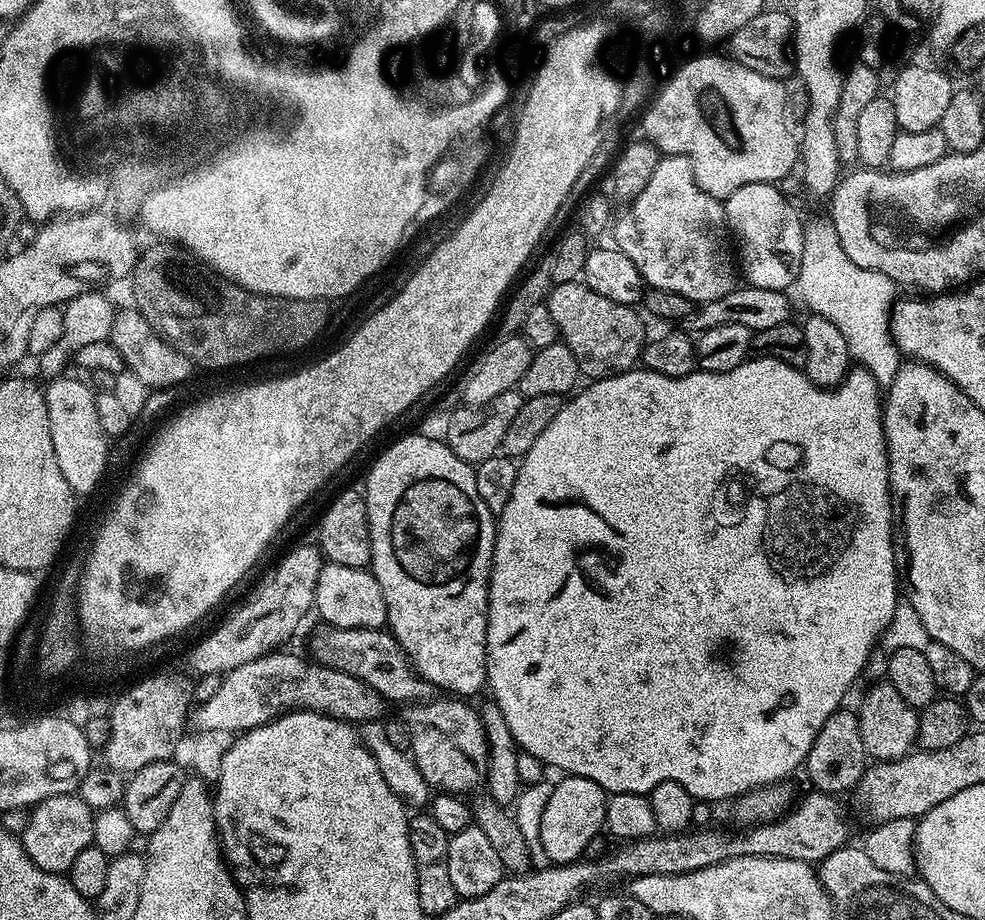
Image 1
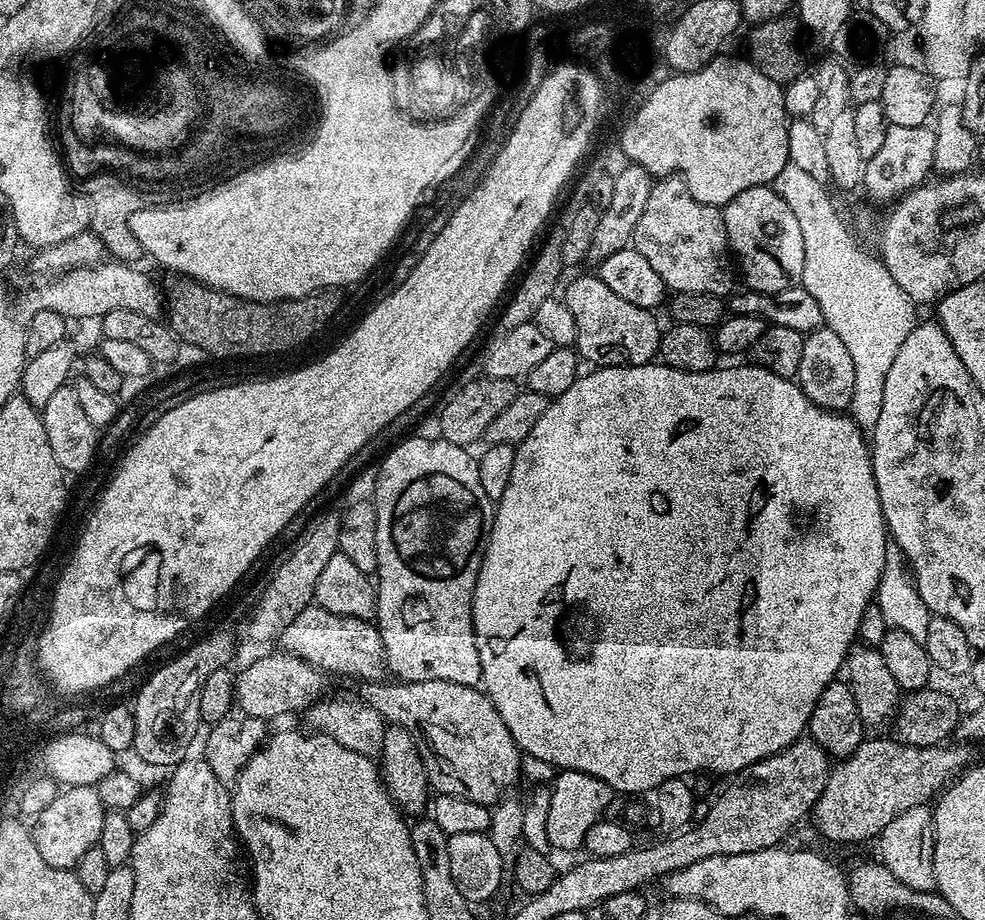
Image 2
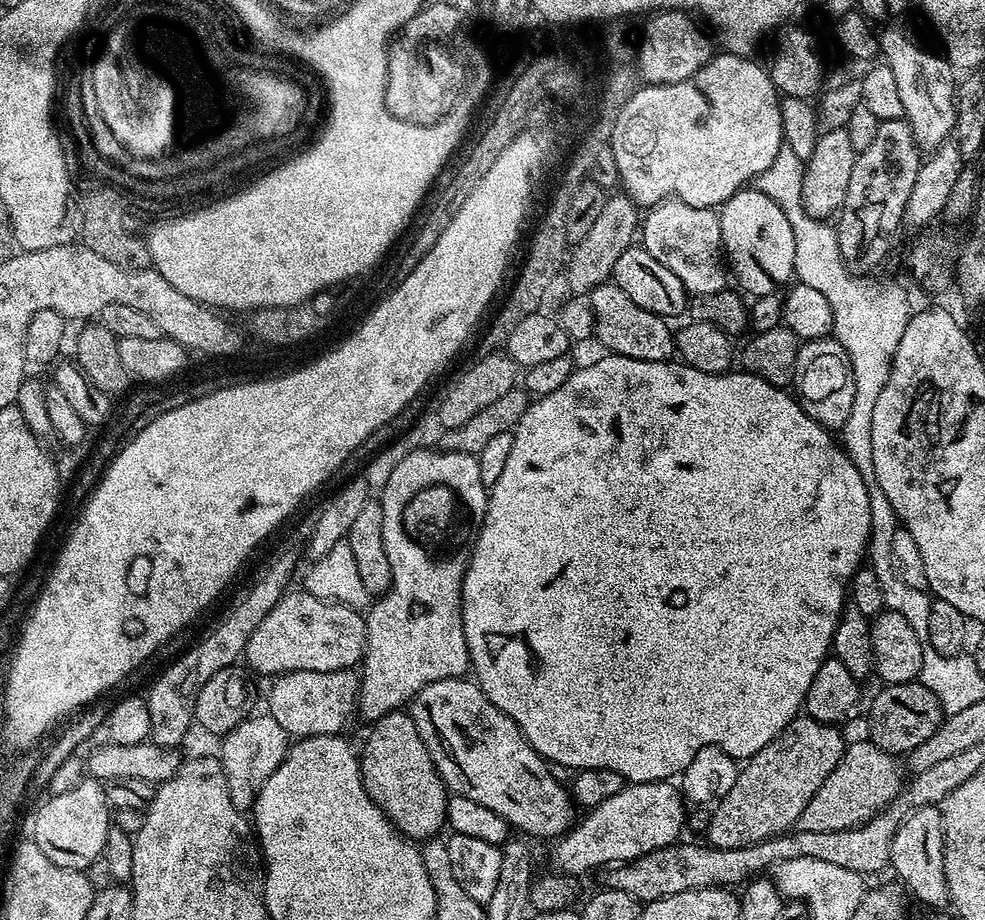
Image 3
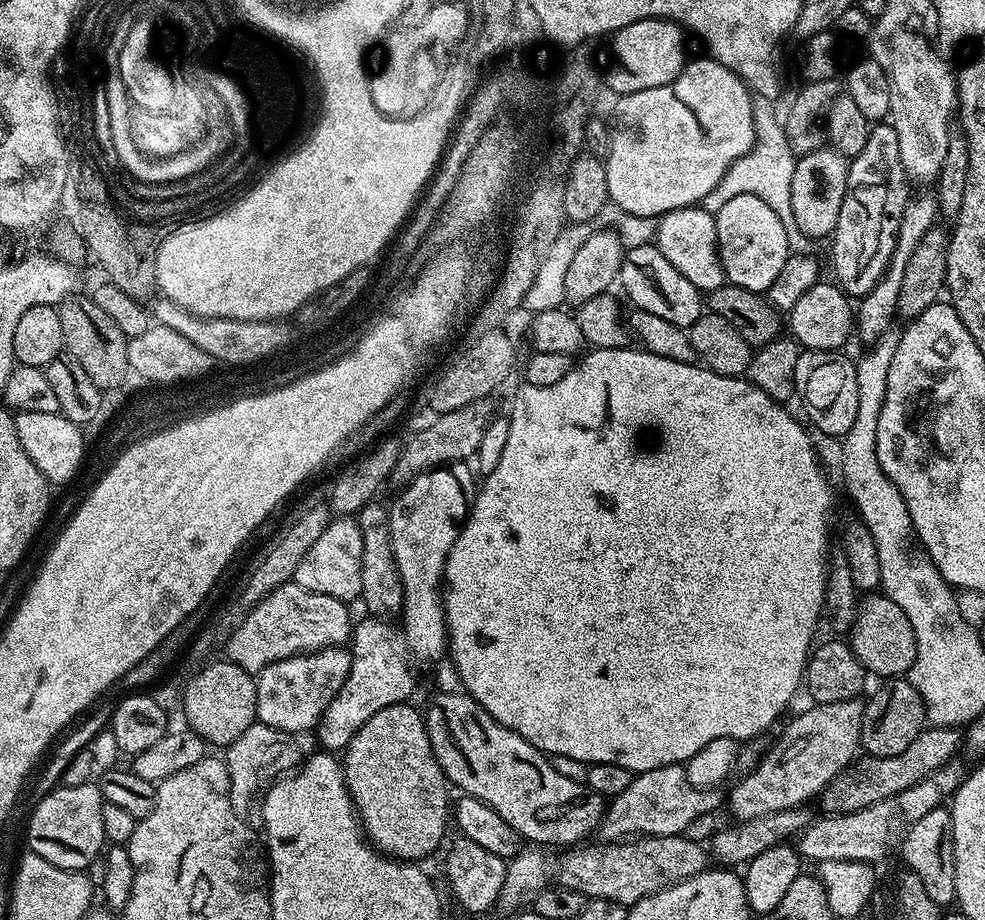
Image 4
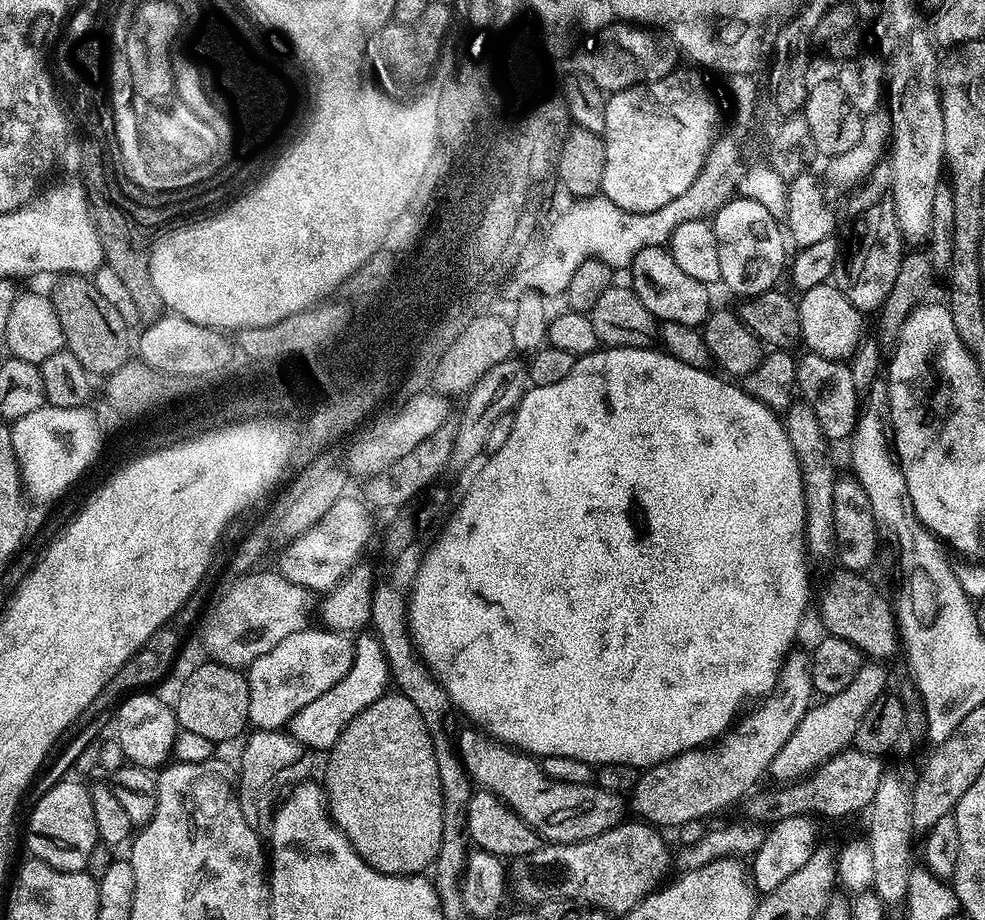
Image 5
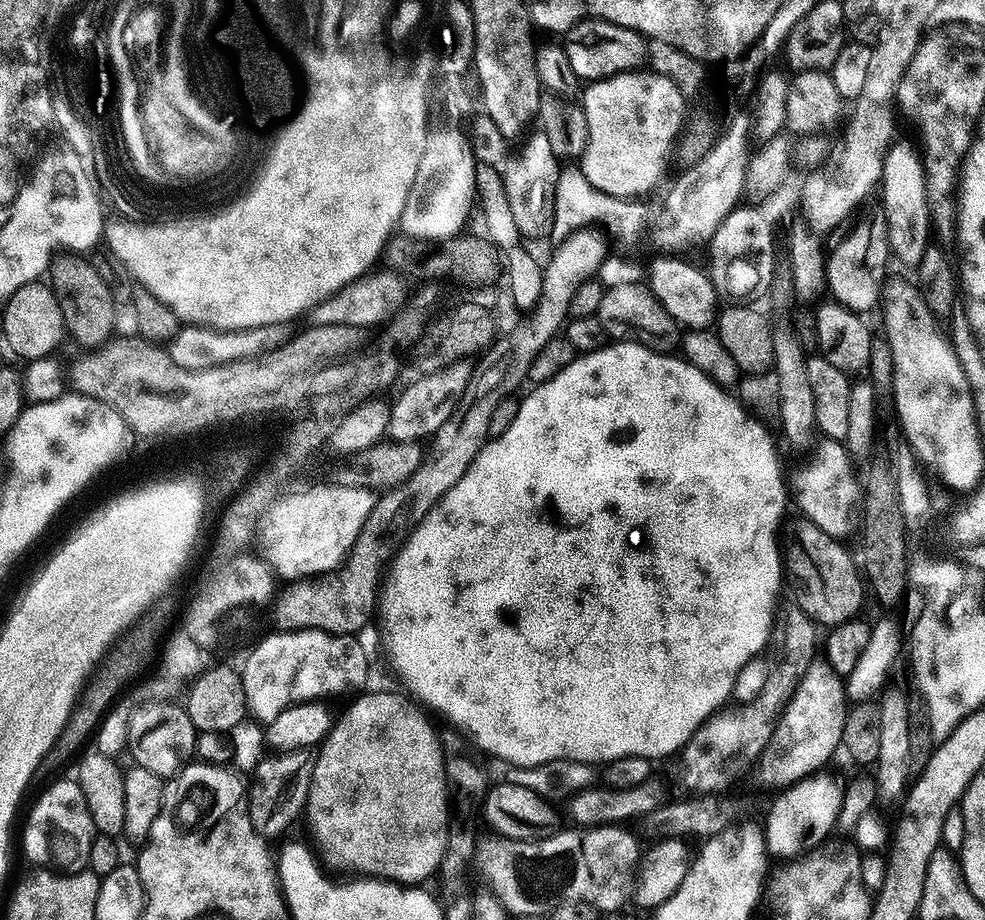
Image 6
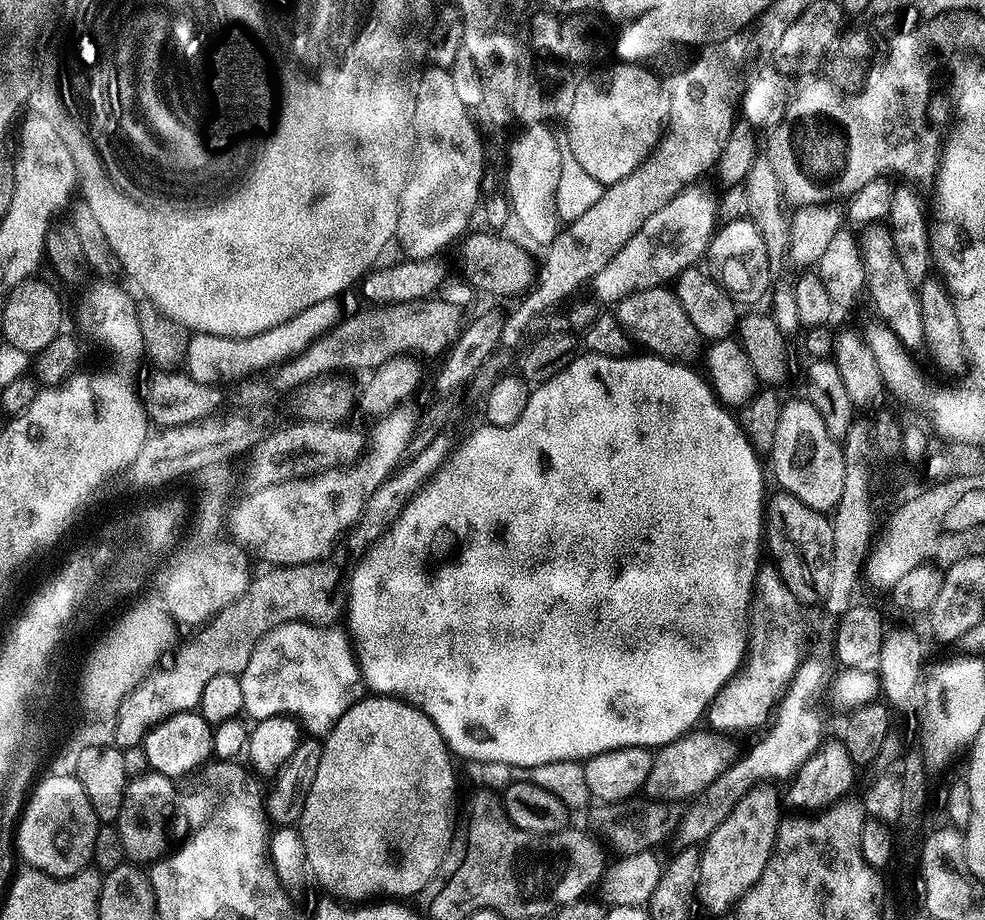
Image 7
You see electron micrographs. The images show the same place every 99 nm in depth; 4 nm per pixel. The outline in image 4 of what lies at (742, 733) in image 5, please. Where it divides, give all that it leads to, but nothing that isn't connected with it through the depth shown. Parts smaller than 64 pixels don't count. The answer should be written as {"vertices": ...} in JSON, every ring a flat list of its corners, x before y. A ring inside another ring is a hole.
{"vertices":[[671,764,637,773,622,794,613,797,600,822,598,836,604,842,619,842,638,836,677,836,696,818,721,807,722,796,717,789,702,789,687,780,683,765]]}

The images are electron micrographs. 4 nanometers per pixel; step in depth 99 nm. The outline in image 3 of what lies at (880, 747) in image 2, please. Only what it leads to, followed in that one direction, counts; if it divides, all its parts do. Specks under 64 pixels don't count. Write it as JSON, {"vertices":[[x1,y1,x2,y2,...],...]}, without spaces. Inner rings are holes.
{"vertices":[[867,738,856,740,853,744,851,741,840,755,838,766,830,770,826,782,818,786,814,798,810,798,802,814,798,814,795,831,850,830,873,820,902,790,900,768,896,765,896,760,893,753,883,752]]}

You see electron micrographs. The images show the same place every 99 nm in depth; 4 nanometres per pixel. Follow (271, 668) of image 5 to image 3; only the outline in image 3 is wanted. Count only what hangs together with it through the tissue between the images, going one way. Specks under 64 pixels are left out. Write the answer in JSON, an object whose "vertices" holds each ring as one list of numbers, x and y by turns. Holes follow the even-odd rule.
{"vertices":[[353,669,282,672,271,681,267,711,292,738,337,735,344,729,359,695,359,675]]}

